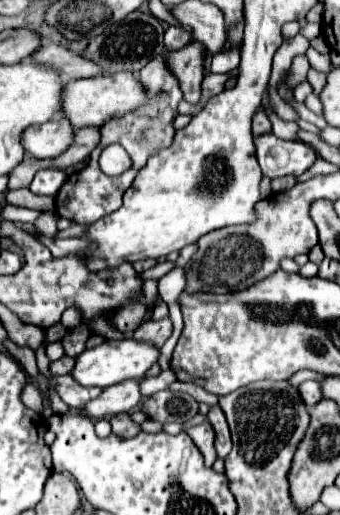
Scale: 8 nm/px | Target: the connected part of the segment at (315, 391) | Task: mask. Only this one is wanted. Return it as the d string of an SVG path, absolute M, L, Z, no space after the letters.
M308 380L308 382L300 384L298 390L302 392L302 398L306 400L308 406L316 406L322 400L322 384L316 380Z

